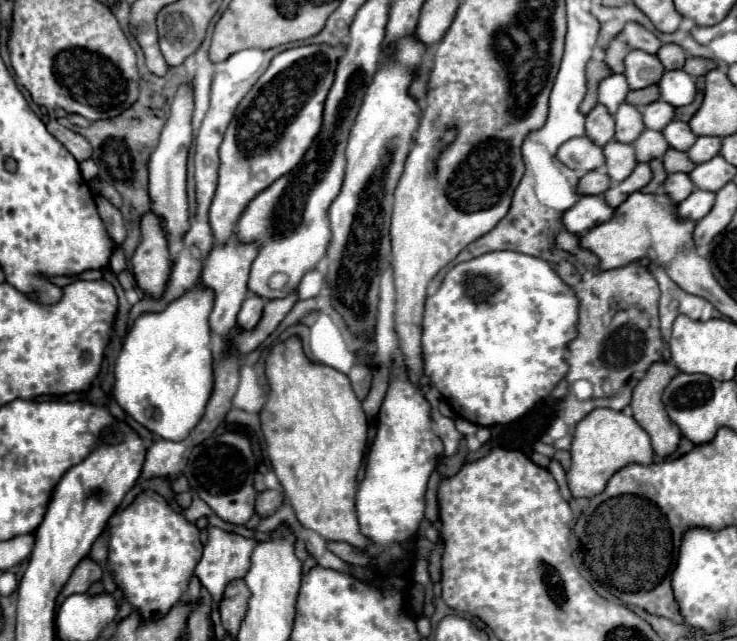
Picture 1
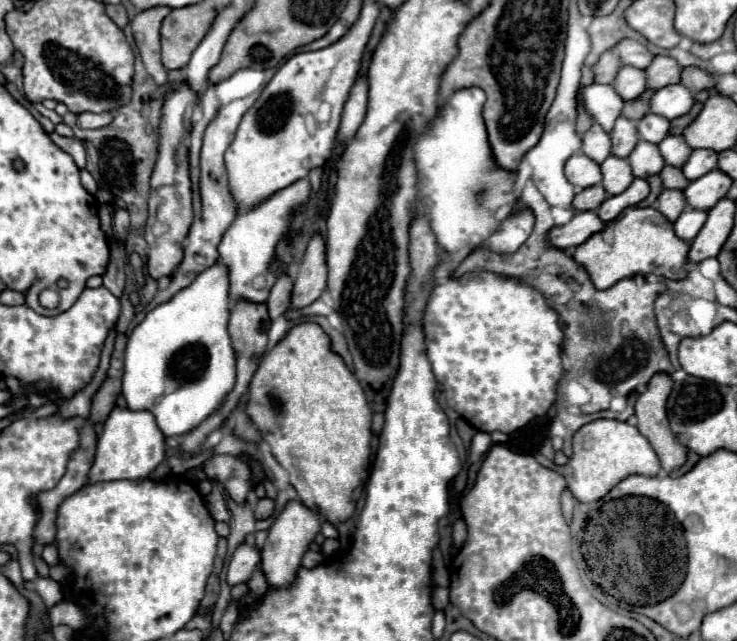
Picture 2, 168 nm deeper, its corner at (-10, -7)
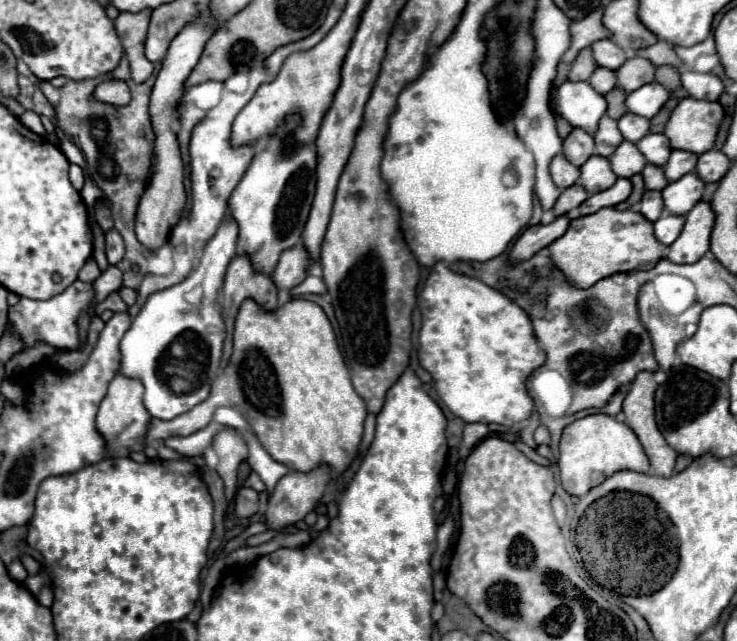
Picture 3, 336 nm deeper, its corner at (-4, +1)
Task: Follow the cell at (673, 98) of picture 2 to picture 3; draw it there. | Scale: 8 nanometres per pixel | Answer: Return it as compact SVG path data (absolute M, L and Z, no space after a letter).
M653 81L653 83L647 83L647 85L639 87L637 91L629 93L625 99L625 107L633 115L651 119L665 105L667 99L669 99L669 91L663 85Z

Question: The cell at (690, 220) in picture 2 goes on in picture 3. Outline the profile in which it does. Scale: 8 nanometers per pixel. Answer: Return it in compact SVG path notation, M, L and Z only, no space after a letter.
M663 215L653 223L653 233L657 241L661 241L665 247L669 247L677 235L681 233L681 223L685 223L685 217L679 215Z

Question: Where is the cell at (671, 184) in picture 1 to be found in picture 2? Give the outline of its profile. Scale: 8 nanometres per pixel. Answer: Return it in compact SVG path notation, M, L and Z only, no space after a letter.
M663 189L663 193L657 199L657 209L669 219L675 221L687 207L687 197L683 189Z

